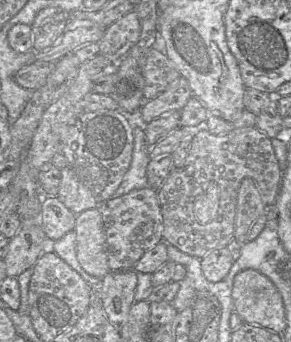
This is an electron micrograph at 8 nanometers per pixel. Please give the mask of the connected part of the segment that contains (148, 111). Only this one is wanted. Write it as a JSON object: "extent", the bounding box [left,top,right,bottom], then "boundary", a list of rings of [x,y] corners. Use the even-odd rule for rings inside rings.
{"extent":[141,76,192,124],"boundary":[[[180,76],[168,89],[154,99],[145,101],[141,108],[142,118],[146,124],[170,112],[181,111],[192,96],[187,80]]]}

